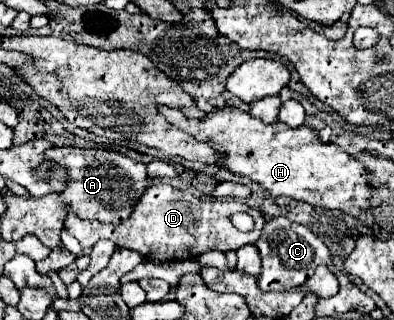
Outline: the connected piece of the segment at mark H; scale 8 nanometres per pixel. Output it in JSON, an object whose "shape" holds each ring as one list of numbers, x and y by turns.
{"shape":[[158,106,158,114,164,116,172,126,192,134,198,142,210,144,214,150,222,150,224,156,220,160,220,166,258,182,272,194,272,198,288,196,312,206,342,210,368,226,376,224,372,218,372,208,368,204,368,172,358,160,348,156,338,146,322,144,316,130,310,130,306,126,290,128,282,122,264,124,252,118,248,112,230,106,216,108,200,120,188,118,184,112,168,106]]}

